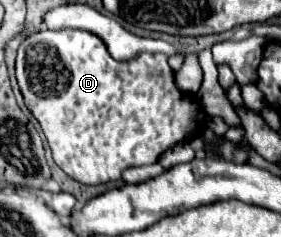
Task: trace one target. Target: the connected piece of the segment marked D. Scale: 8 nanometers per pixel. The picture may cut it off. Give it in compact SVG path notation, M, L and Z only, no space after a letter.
M57 29L29 35L17 51L17 83L25 105L49 141L55 163L85 185L117 181L129 167L157 163L163 151L179 141L193 139L203 129L205 115L197 99L177 89L165 55L145 53L133 59L133 63L117 63L105 51L105 43L87 31Z

